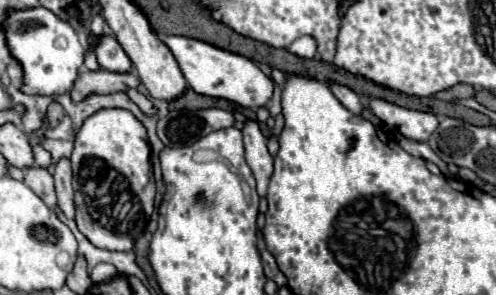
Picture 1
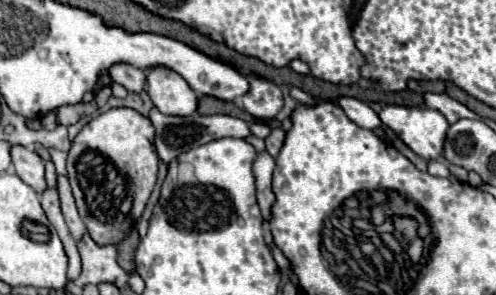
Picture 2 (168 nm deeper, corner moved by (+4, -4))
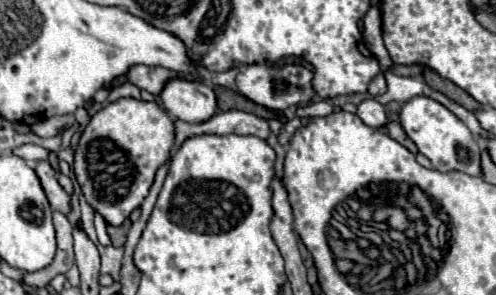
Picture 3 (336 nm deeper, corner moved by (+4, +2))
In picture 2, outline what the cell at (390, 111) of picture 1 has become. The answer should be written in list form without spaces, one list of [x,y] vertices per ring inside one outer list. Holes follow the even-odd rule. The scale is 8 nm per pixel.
[[[386,106],[380,120],[424,160],[440,160],[450,122],[440,110],[416,106]]]

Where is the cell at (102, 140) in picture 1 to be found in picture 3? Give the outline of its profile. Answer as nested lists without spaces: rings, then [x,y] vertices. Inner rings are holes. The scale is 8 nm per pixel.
[[[120,98],[98,110],[86,124],[74,150],[74,174],[86,202],[100,212],[110,226],[122,226],[134,208],[142,204],[154,182],[154,174],[172,150],[172,120],[156,102]]]

